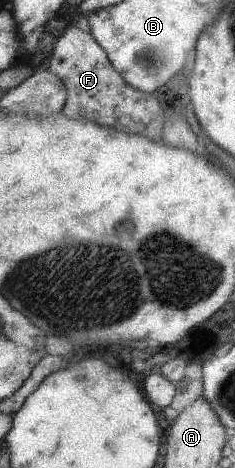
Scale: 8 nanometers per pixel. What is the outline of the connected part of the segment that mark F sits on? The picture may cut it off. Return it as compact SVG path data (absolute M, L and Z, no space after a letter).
M75 22L67 25L61 23L60 27L62 34L55 41L53 52L45 65L65 86L66 98L61 114L65 114L67 118L83 116L95 124L127 134L141 134L151 141L162 143L163 114L157 99L149 92L129 86L115 72L105 52L90 36L89 31L80 30Z

